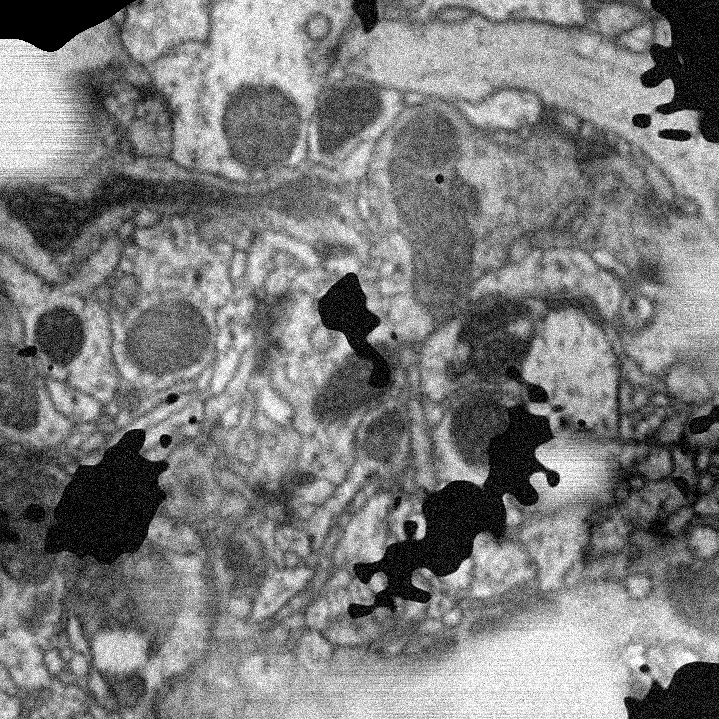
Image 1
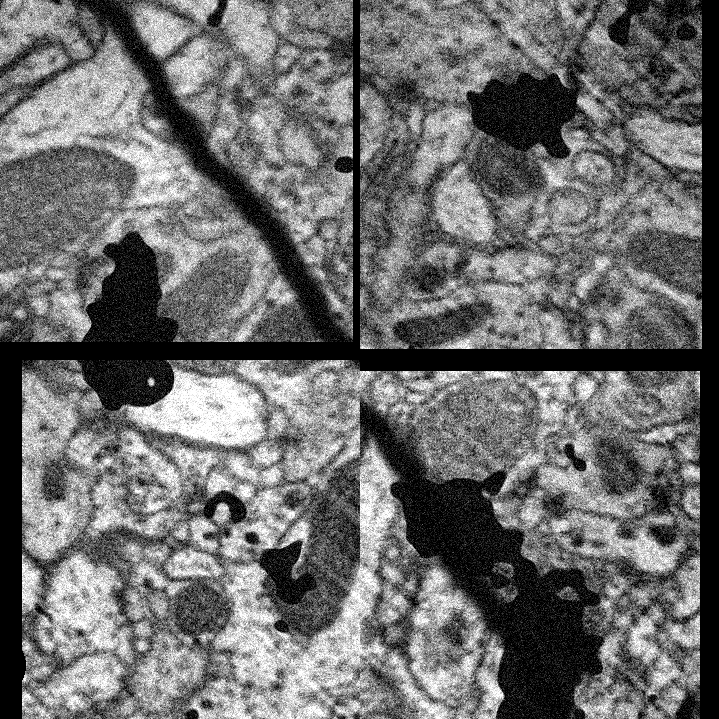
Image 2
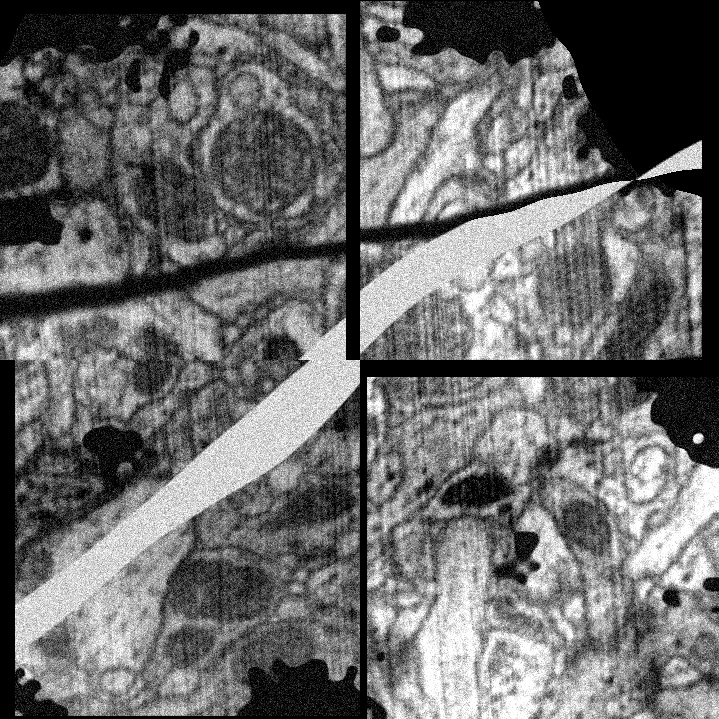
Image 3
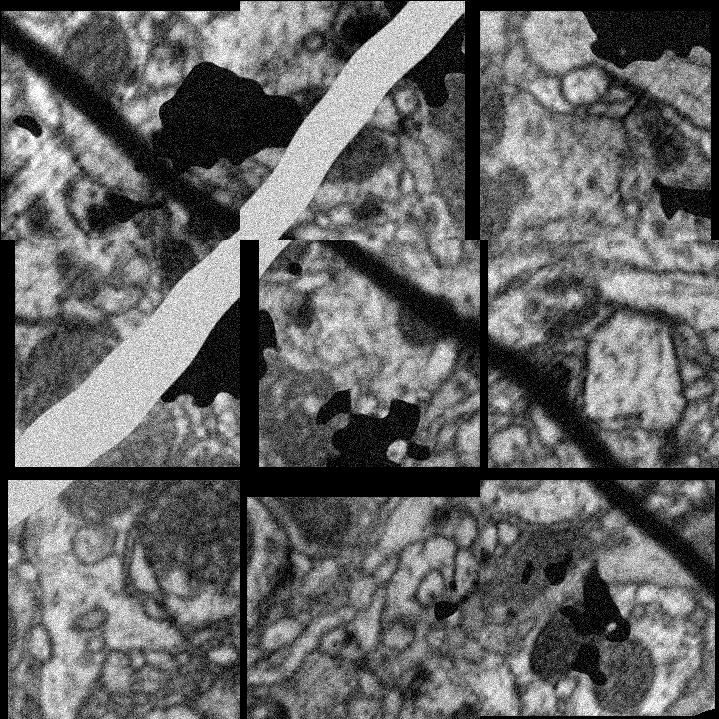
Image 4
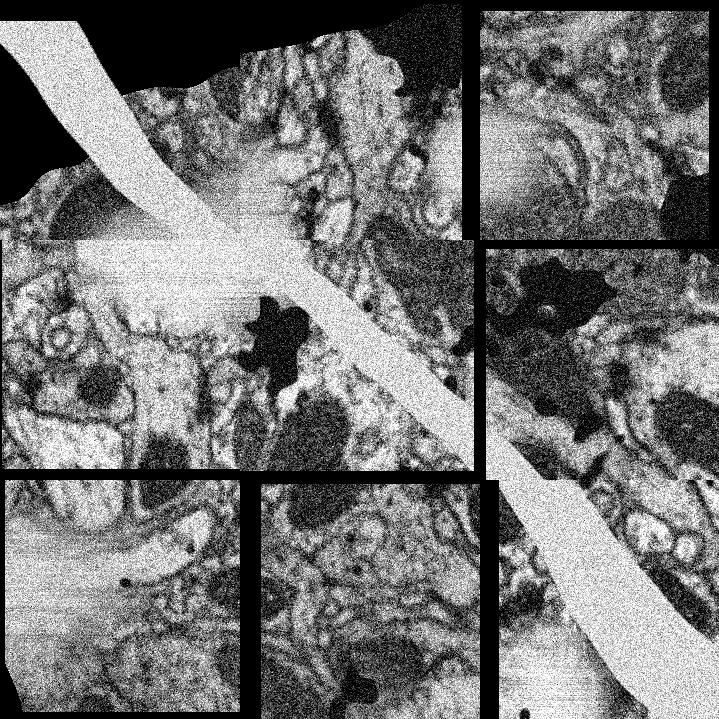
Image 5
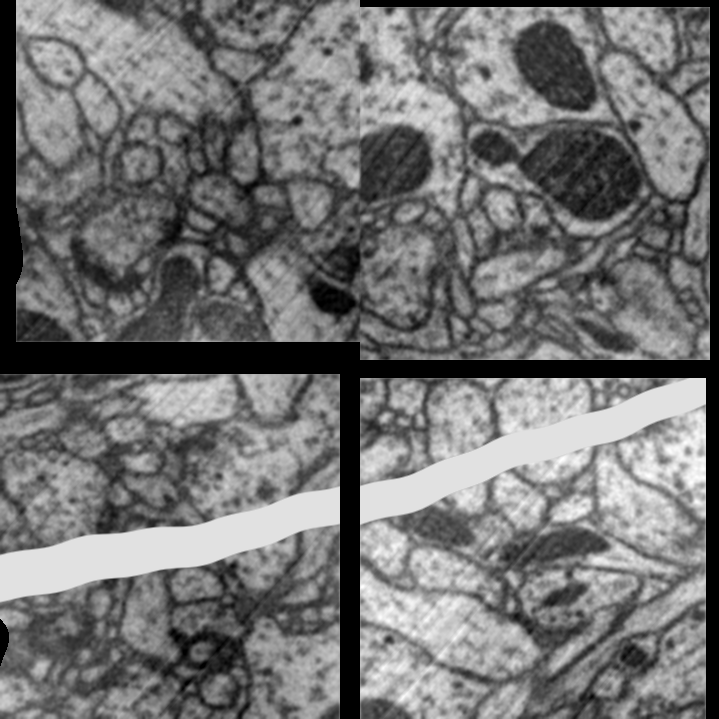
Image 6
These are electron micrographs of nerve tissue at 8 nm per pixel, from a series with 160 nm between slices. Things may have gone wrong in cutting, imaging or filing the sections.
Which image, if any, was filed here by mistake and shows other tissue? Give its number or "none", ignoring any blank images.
6

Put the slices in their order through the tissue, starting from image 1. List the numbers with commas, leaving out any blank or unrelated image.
1, 4, 5, 3, 2

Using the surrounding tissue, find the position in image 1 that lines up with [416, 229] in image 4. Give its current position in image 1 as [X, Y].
[386, 259]

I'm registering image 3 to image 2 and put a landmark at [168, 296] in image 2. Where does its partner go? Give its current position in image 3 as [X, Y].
[197, 623]

